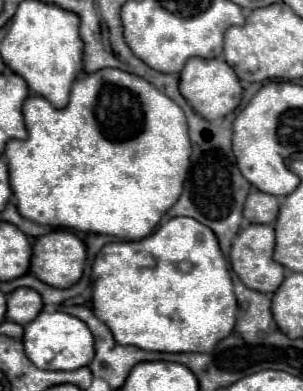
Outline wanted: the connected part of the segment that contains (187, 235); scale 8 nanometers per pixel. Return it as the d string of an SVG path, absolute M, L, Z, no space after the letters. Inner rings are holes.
M174 217L168 223L160 225L152 235L148 235L140 241L106 243L92 263L92 277L90 279L92 279L92 311L94 315L98 315L98 319L102 319L110 327L110 331L114 333L114 339L120 345L134 345L134 347L140 347L146 351L162 351L162 353L206 353L206 351L212 351L220 339L230 335L234 321L236 321L238 305L236 305L234 287L232 287L232 279L228 273L226 259L218 247L218 239L206 225L202 225L190 217Z

